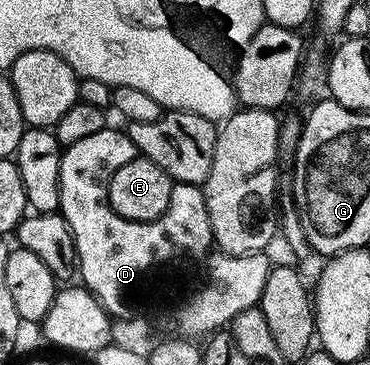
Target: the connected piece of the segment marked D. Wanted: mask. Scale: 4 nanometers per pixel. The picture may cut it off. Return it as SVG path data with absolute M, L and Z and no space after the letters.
M107 127L69 146L62 159L60 211L76 241L80 281L115 320L130 321L148 315L148 312L166 306L178 295L190 290L199 280L200 283L214 249L211 217L208 215L205 190L201 186L175 184L167 213L154 222L124 219L113 210L107 187L115 174L139 155L127 132Z

